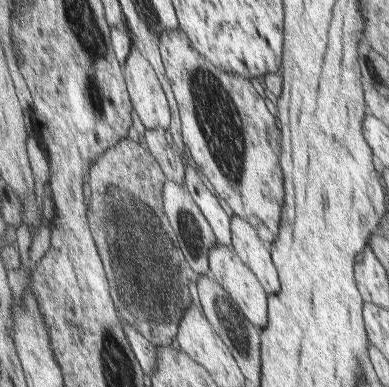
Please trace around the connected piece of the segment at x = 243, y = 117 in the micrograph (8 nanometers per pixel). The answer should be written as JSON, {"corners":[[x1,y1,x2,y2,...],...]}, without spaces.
{"corners":[[184,29,165,30,159,36,160,54,180,112,181,135,183,142,188,146,188,152,192,152,198,168,208,178,216,195,226,202,233,215,248,220,252,226,256,226,262,240,272,244,280,232,280,214,284,204,284,174,280,166,282,132,278,128,276,118,268,110,264,96,258,94,256,86,248,78,216,68,193,46]]}

